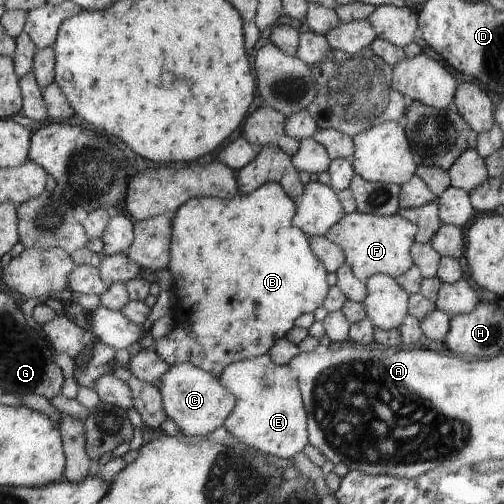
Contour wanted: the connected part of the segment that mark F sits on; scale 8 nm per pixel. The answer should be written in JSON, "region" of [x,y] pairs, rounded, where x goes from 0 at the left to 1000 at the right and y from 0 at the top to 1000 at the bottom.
{"region":[[[710,417],[685,425],[679,437],[659,446],[643,466],[655,480],[679,490],[685,522],[698,534],[702,548],[720,562],[738,546],[762,542],[784,554],[808,540],[821,524],[815,488],[825,482],[831,450],[825,442],[790,423],[754,429]]]}

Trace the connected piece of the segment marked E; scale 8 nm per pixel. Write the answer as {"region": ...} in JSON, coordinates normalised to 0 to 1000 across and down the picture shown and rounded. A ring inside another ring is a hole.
{"region":[[[522,702],[454,722],[433,748],[472,792],[472,802],[442,841],[464,869],[508,895],[573,911],[611,881],[609,812],[601,786],[595,786],[593,754],[575,726],[548,722],[536,704]]]}

